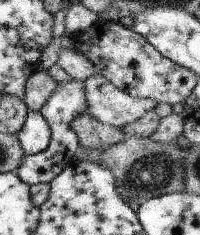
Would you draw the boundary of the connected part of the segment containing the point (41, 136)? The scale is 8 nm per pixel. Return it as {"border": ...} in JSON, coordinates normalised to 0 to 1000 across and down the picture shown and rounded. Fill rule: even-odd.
{"border":[[[130,460],[130,502],[80,574],[115,638],[115,672],[210,647],[250,596],[240,528],[195,472],[150,460]]]}

